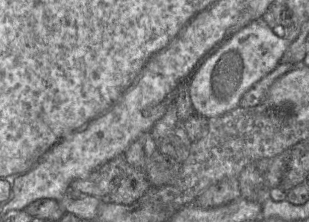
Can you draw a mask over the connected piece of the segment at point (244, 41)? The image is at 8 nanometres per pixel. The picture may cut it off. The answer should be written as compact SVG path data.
M255 20L233 34L210 56L191 83L194 112L213 119L239 107L242 96L281 62L290 43L277 36L263 20Z

